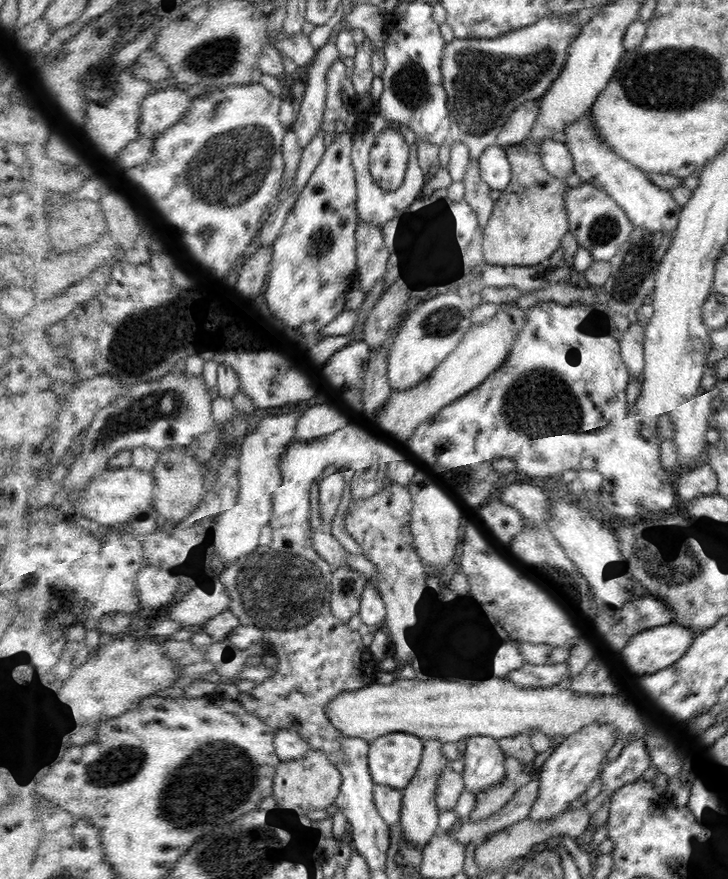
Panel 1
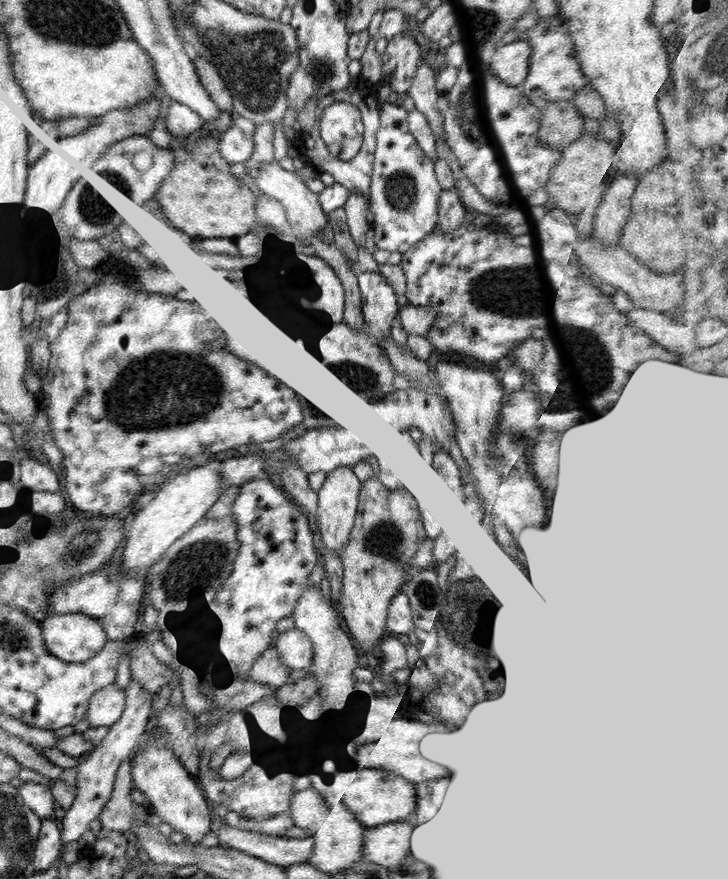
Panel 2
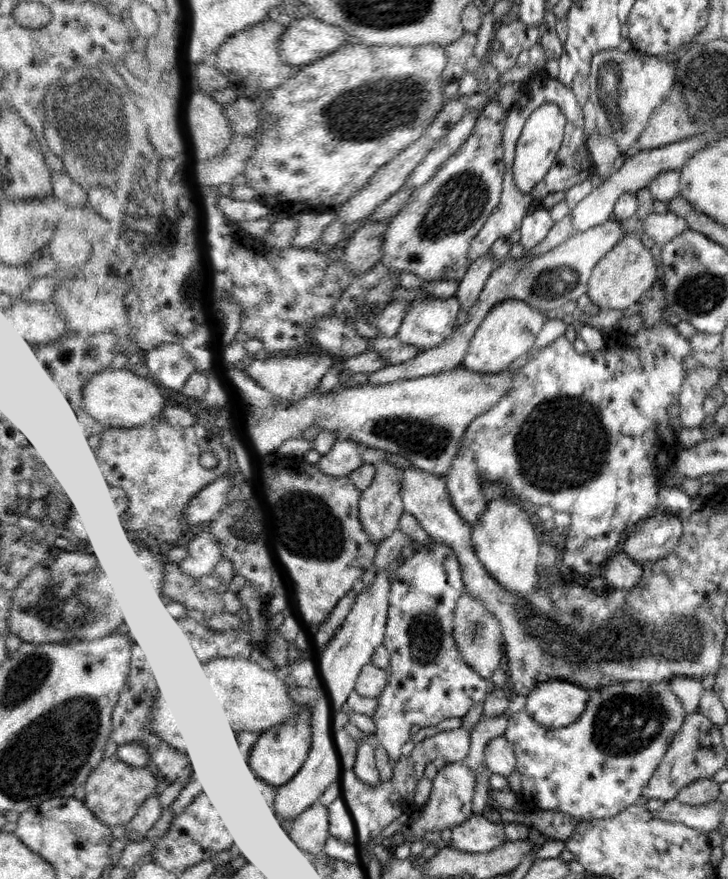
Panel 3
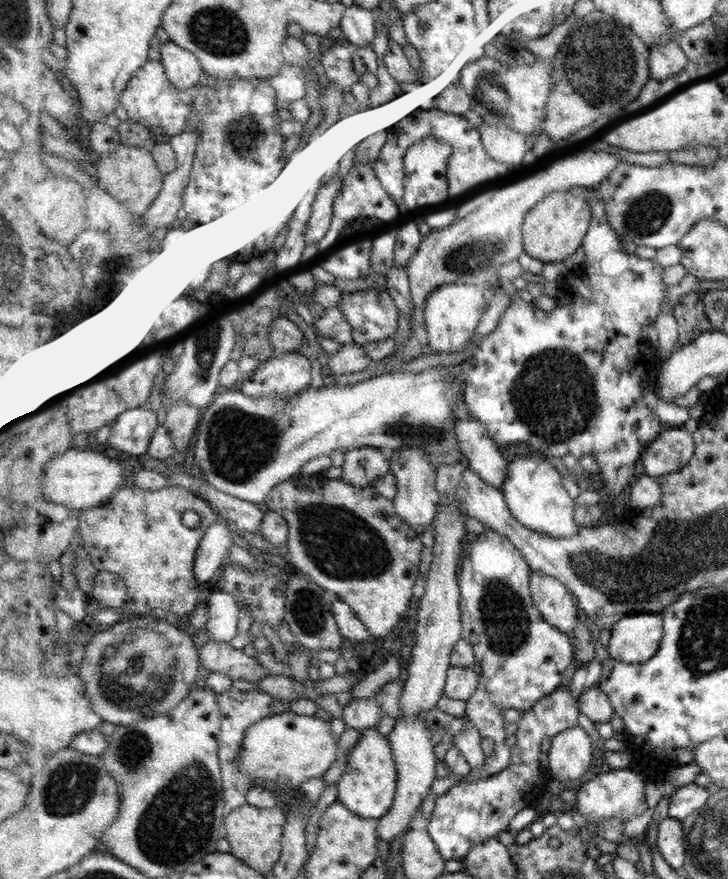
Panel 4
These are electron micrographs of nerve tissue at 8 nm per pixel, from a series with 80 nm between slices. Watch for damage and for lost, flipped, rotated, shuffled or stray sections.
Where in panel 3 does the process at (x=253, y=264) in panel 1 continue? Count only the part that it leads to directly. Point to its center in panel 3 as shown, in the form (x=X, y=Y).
(x=362, y=252)

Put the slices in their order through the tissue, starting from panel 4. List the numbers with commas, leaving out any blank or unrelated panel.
4, 3, 2, 1

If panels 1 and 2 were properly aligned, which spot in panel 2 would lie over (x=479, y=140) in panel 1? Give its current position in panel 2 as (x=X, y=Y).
(x=255, y=114)

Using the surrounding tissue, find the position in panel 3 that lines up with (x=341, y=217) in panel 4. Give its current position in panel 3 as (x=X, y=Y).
(x=447, y=173)

